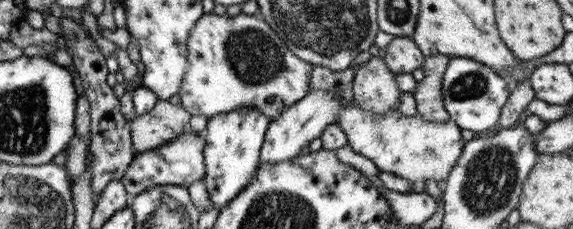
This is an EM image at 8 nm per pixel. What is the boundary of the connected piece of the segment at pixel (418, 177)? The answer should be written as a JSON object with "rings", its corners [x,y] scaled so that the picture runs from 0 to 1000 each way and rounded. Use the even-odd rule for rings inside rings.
{"rings":[[[557,284],[548,288],[543,314],[541,389],[567,393],[581,384],[597,397],[597,489],[586,520],[604,594],[607,629],[620,668],[628,668],[647,699],[663,747],[684,755],[693,773],[719,790],[719,834],[740,834],[742,790],[757,782],[771,821],[787,747],[805,677],[812,620],[805,603],[805,563],[792,528],[742,528],[729,493],[721,511],[703,502],[695,476],[675,493],[640,493],[614,454],[620,293],[607,293],[599,310],[581,310]]]}

